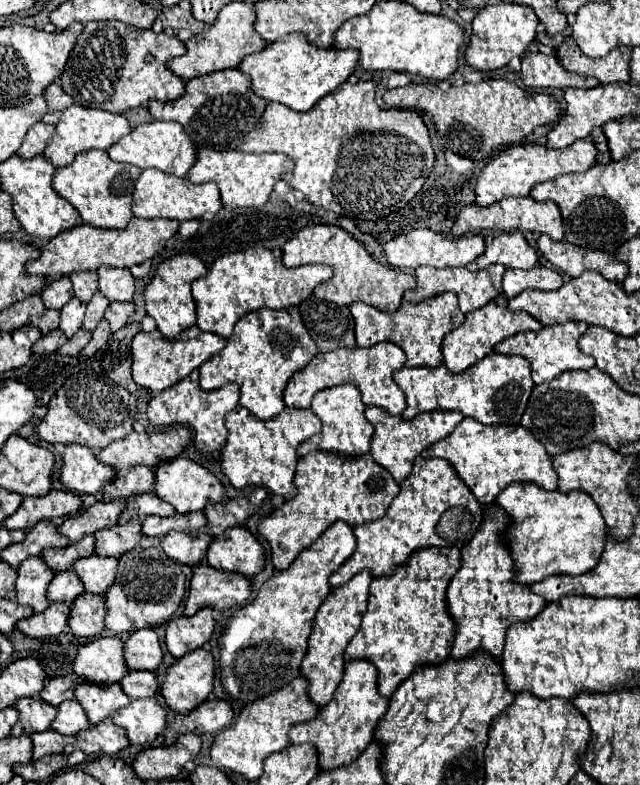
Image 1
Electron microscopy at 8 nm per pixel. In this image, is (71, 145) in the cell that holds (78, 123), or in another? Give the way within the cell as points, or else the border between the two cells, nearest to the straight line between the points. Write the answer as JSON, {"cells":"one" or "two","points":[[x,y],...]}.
{"cells":"one","points":[[76,134]]}

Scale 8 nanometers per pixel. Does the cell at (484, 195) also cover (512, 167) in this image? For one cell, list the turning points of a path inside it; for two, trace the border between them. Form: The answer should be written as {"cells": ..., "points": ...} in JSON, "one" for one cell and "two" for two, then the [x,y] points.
{"cells":"one","points":[[486,186],[496,181]]}

